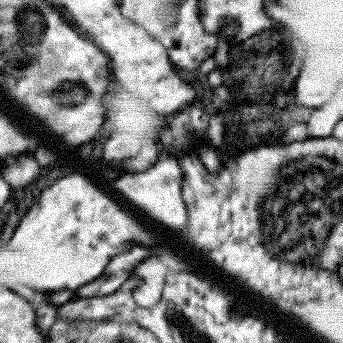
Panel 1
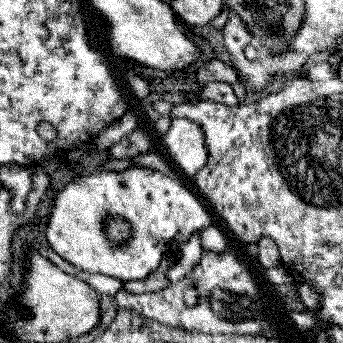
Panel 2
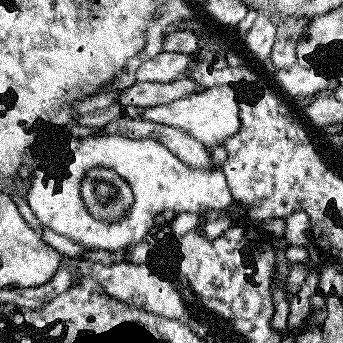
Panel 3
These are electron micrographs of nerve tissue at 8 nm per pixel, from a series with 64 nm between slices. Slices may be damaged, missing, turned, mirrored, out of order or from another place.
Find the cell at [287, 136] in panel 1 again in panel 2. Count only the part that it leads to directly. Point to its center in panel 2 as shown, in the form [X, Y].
[318, 74]

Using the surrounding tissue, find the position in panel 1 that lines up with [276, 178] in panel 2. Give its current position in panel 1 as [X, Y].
[253, 241]

